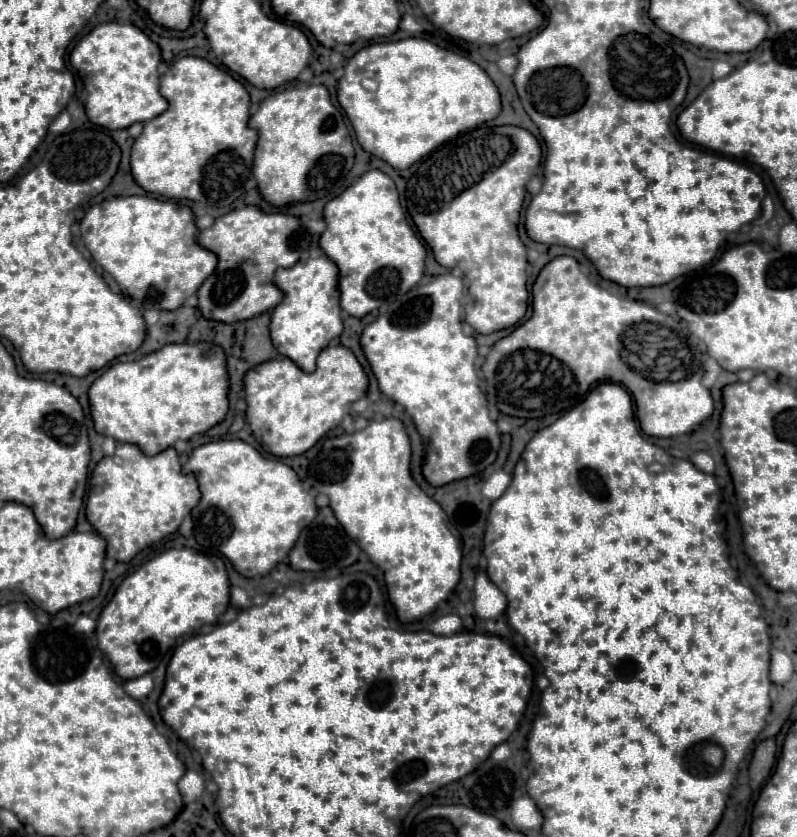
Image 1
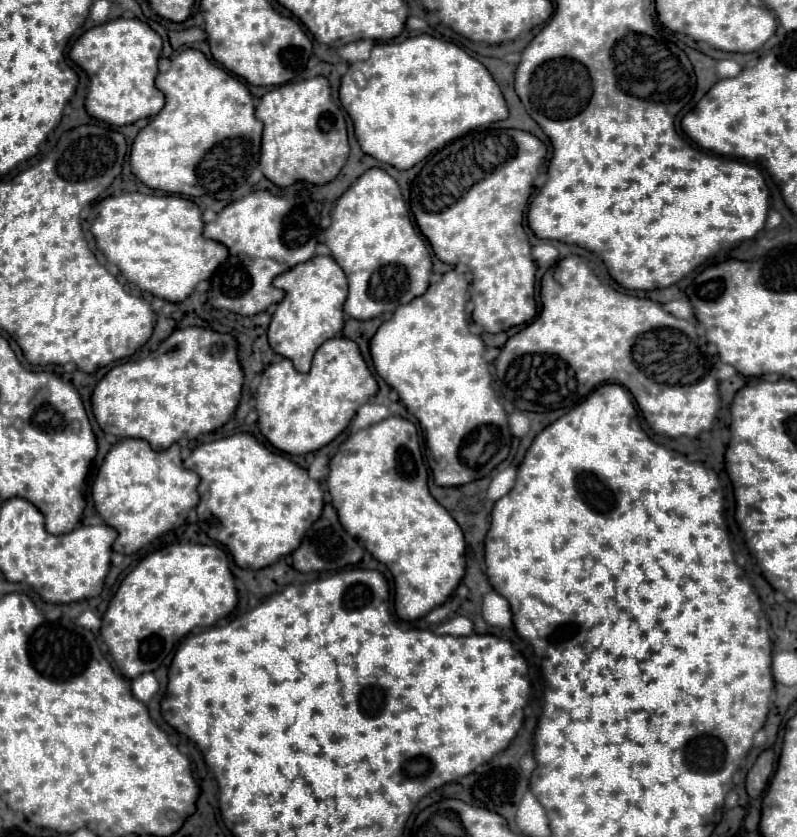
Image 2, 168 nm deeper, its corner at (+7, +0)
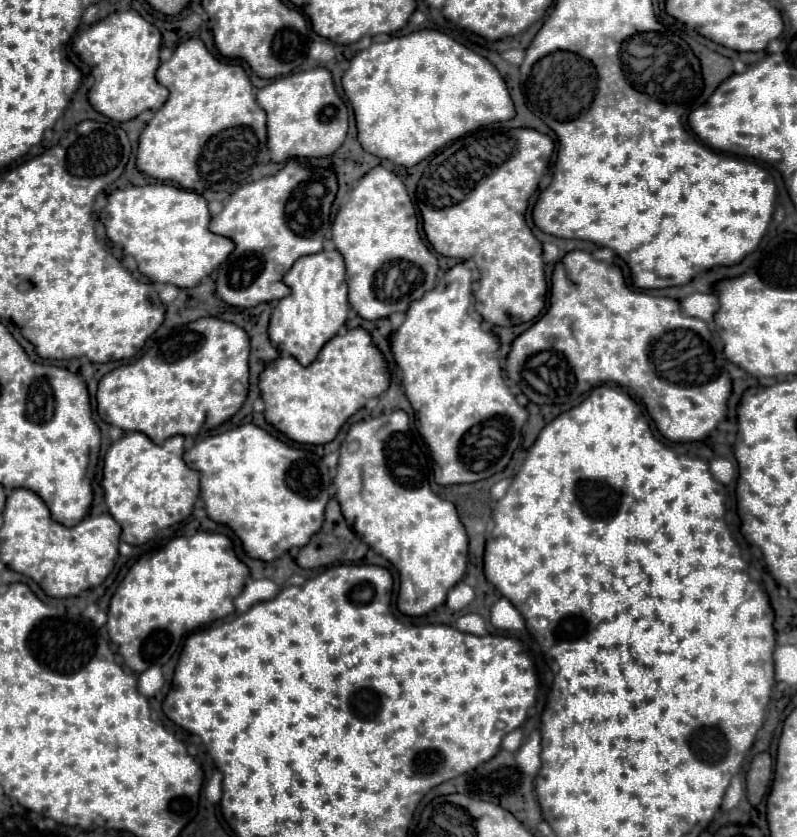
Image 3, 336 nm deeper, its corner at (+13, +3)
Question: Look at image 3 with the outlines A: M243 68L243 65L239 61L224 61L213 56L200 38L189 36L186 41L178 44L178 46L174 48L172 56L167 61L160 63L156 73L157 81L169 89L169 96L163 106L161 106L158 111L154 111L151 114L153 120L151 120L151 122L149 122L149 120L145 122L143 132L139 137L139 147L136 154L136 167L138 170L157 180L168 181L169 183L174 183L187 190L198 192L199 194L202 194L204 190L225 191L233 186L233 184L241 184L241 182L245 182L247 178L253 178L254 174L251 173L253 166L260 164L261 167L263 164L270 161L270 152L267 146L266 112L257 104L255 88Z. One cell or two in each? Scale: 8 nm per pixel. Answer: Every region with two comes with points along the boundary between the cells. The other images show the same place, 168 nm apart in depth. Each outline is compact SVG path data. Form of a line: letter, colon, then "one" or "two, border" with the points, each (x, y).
A: one

